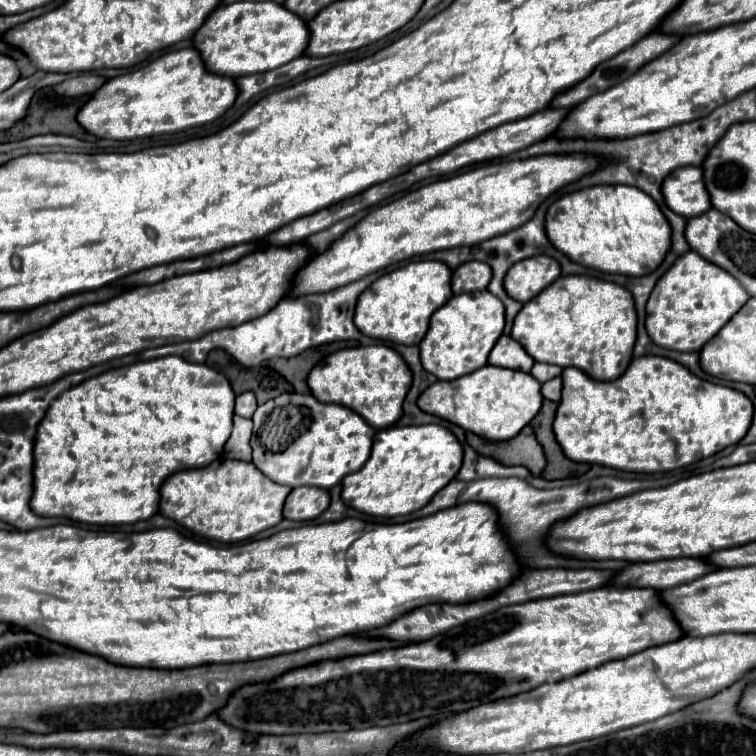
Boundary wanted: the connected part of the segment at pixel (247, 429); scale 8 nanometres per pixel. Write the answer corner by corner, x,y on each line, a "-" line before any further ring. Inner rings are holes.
234,416
234,428
232,434
224,446
224,456
232,460
252,460
252,448
250,448
250,434
252,434
252,420

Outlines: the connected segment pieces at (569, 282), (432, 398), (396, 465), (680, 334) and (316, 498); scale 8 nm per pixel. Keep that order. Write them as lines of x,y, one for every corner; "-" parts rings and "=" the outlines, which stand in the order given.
560,276
522,306
510,334
536,362
580,368
594,380
614,380
626,372
636,342
632,294
594,276
=
488,364
458,380
434,382
424,390
424,394
420,394
418,406
420,410
458,424
486,440
510,440
538,414
542,394
540,382
534,382
530,374
=
426,424
426,426
392,426
376,432
374,446
368,462
362,466
362,470
348,474
342,480
342,500
346,506
356,508
370,516
402,516
410,514
414,510
420,510
430,502
430,498
446,486
450,480
454,480
454,474
458,474
458,466
462,466
462,446
458,444
456,436
438,424
=
694,250
684,252
656,282
646,304
646,332
654,344
678,350
698,352
748,300
742,284
726,270
706,262
=
300,486
294,488
284,502
284,518
304,522
318,518
330,504
330,496
322,488

